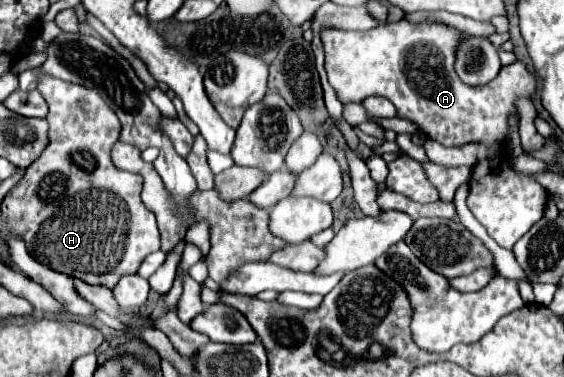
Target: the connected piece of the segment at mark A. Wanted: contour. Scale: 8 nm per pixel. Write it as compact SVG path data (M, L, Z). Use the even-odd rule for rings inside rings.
M407 19L377 25L367 31L341 31L341 29L321 31L321 41L325 49L325 59L327 59L327 77L343 105L361 103L361 99L371 95L387 97L395 105L397 117L409 119L411 123L419 125L419 129L433 141L445 147L455 147L465 143L483 143L489 151L495 151L505 147L511 117L519 119L515 101L519 97L533 99L537 91L537 77L535 73L527 69L523 61L515 61L513 65L503 67L499 71L499 77L495 77L487 85L481 85L481 87L465 85L453 69L455 49L461 39L463 39L461 31L453 27L445 27L439 23L409 23Z

